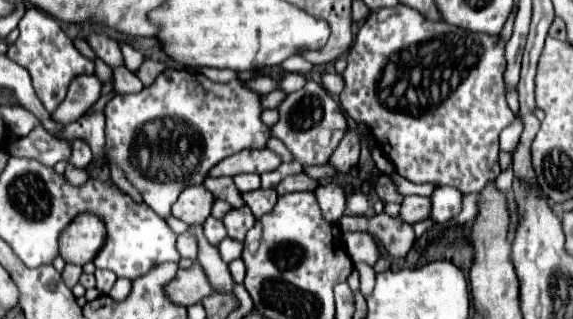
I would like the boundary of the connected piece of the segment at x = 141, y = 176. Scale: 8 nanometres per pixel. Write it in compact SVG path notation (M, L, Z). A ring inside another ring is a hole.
M172 69L156 77L150 87L140 93L112 97L106 105L106 149L104 159L118 163L128 181L142 193L146 205L150 205L158 215L172 215L170 207L178 199L180 191L188 185L202 185L208 171L222 159L242 151L242 149L266 149L270 127L262 123L262 97L244 85L242 79L232 79L230 83L214 83L202 73L192 69Z

